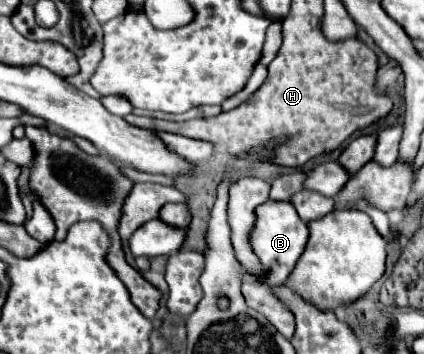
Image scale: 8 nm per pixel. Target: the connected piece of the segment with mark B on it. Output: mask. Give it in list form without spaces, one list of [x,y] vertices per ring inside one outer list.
[[[269,200],[263,206],[259,206],[255,230],[251,232],[251,244],[253,244],[255,254],[263,262],[263,266],[267,266],[267,270],[269,270],[269,276],[267,276],[267,282],[265,284],[279,286],[279,284],[285,282],[285,278],[295,268],[299,256],[303,254],[305,244],[307,244],[307,238],[309,238],[309,228],[297,216],[297,212],[295,212],[295,208],[293,208],[291,202],[275,202],[275,200]]]

